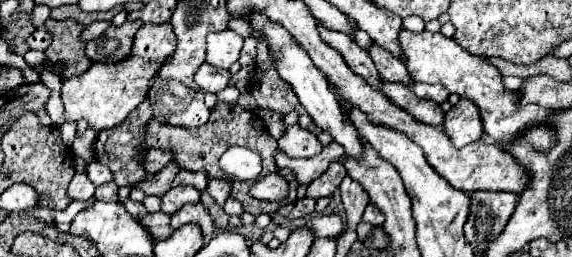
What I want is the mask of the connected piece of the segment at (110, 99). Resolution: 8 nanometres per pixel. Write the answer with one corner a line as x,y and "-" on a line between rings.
171,22
163,24
145,24
135,36
131,56
125,62
103,66
99,62
91,64
91,68
75,78
63,80
61,98
65,106
65,122
79,122
87,120
89,128
101,132
107,128
113,128
121,124
147,96
149,82
157,74
159,64
165,62
167,56
175,52
175,32
171,28

